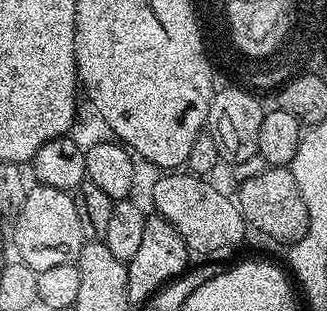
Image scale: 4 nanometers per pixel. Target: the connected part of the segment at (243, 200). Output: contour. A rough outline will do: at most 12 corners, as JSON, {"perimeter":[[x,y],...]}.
{"perimeter":[[286,167],[240,182],[244,222],[290,245],[308,206]]}

